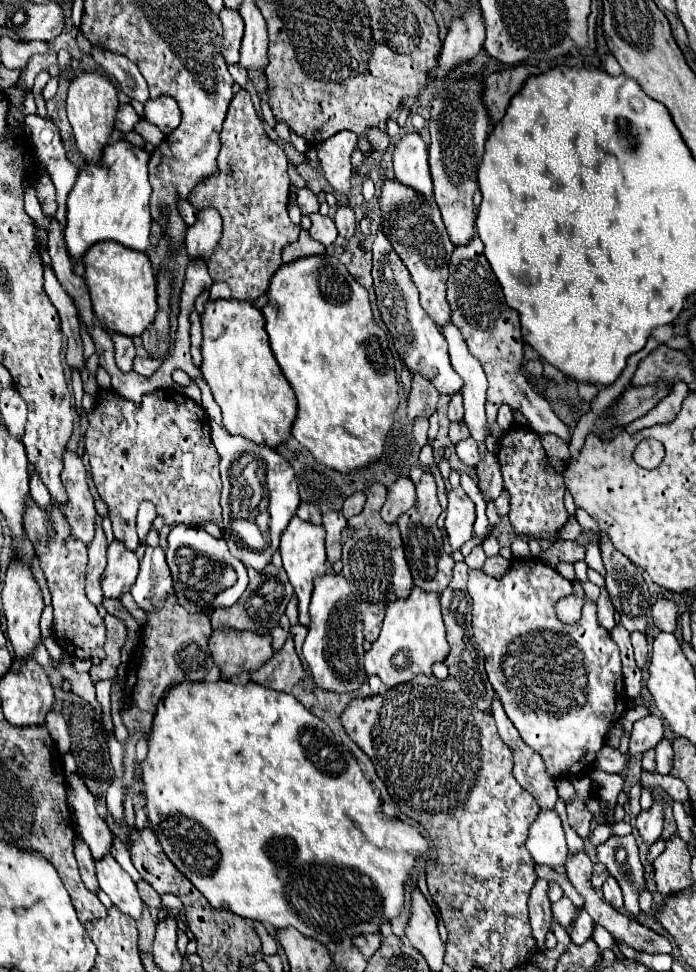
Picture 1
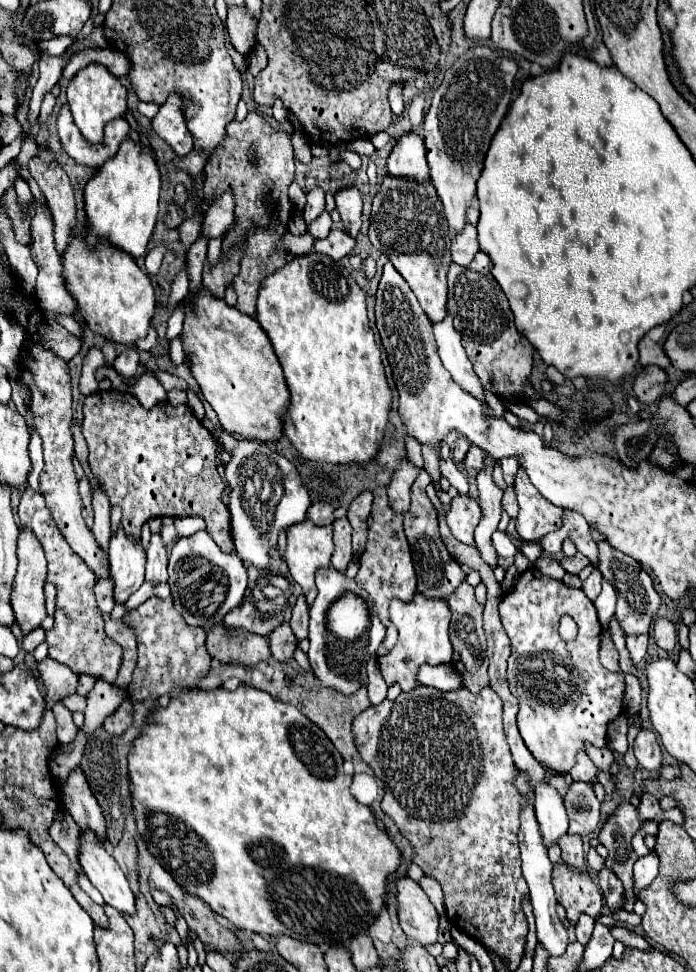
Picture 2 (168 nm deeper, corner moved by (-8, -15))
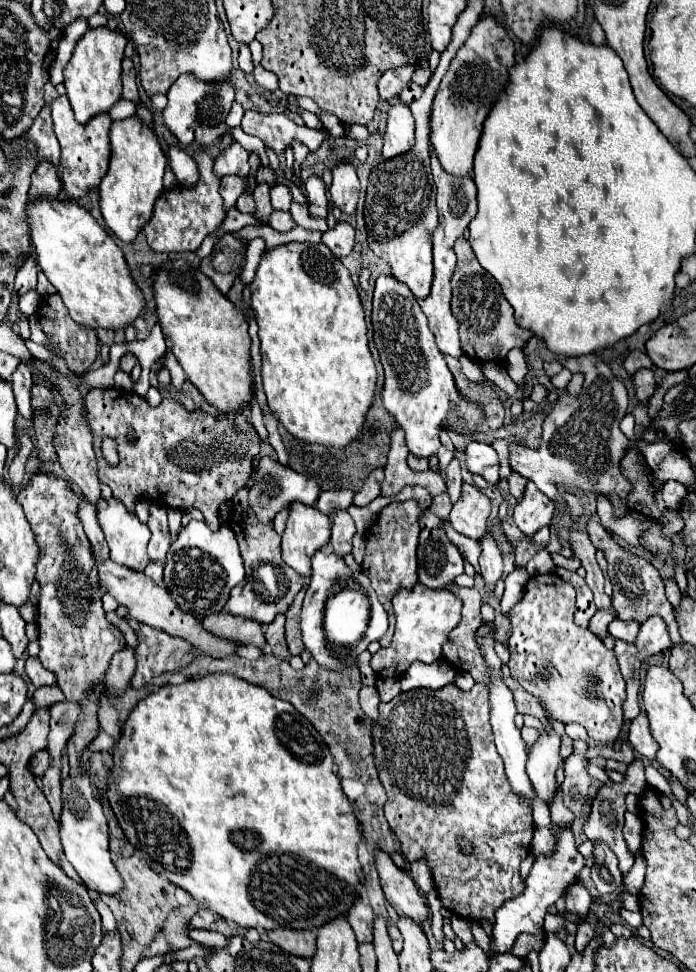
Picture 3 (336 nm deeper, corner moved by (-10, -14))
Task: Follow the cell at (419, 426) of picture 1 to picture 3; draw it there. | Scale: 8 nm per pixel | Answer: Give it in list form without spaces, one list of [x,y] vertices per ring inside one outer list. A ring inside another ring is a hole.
[[[425,510],[419,524],[419,582],[427,588],[445,588],[455,580],[455,576],[463,574],[465,560],[461,552],[449,542],[443,524],[431,510]]]

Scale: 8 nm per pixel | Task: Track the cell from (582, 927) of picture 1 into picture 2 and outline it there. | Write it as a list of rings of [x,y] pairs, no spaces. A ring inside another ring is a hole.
[[[581,915],[579,917],[575,929],[577,929],[577,941],[581,945],[587,945],[587,941],[589,941],[589,937],[593,933],[593,927],[595,927],[595,919],[593,917],[589,917],[589,915]]]

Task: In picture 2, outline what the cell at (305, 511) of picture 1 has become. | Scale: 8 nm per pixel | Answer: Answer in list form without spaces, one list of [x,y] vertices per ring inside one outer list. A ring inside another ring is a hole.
[[[313,503],[307,511],[307,517],[317,523],[317,525],[331,525],[333,523],[333,507],[329,507],[327,503]]]

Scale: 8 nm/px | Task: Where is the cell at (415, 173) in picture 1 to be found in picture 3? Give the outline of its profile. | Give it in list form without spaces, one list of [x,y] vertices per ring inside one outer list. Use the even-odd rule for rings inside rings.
[[[393,104],[389,108],[387,126],[383,134],[383,158],[393,158],[395,154],[403,154],[411,150],[415,142],[415,120],[411,110],[405,104]]]

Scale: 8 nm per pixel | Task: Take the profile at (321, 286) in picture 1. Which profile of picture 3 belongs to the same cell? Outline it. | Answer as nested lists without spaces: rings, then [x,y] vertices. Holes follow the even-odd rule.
[[[289,242],[289,244],[281,244],[275,246],[271,250],[265,250],[259,266],[255,270],[255,278],[249,284],[251,288],[251,308],[255,312],[255,322],[259,326],[259,340],[261,340],[261,378],[263,378],[263,390],[267,396],[267,404],[271,408],[271,412],[277,416],[277,420],[299,440],[305,442],[323,442],[325,446],[347,446],[351,440],[357,438],[361,426],[363,426],[363,418],[365,418],[365,410],[369,410],[373,394],[375,394],[375,380],[377,380],[377,370],[375,370],[375,362],[373,356],[369,352],[369,340],[367,340],[367,326],[365,326],[365,314],[363,314],[363,306],[359,302],[359,294],[355,290],[355,284],[349,276],[349,270],[343,266],[343,262],[331,254],[331,250],[325,244],[311,244],[311,242]]]

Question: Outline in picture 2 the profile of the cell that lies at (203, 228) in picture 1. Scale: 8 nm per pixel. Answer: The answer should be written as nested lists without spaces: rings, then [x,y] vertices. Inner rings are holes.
[[[225,193],[205,213],[201,235],[207,241],[217,239],[231,227],[231,223],[233,223],[233,195]]]

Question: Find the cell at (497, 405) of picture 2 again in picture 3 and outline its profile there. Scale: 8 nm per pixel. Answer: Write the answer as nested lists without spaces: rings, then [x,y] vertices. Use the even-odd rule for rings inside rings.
[[[461,356],[461,372],[471,380],[471,382],[481,382],[483,380],[483,372],[481,372],[481,368],[479,368],[479,364],[475,362],[475,360],[471,360],[469,356]]]

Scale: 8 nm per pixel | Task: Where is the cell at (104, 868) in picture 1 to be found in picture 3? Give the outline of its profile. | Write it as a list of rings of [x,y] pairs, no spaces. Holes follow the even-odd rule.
[[[65,776],[61,778],[61,802],[63,812],[59,820],[59,838],[63,844],[65,858],[73,864],[77,874],[81,876],[83,884],[89,890],[115,894],[123,888],[123,880],[111,862],[109,856],[109,834],[107,834],[107,818],[103,814],[103,808],[99,800],[93,794],[93,788],[89,784],[89,776]]]

